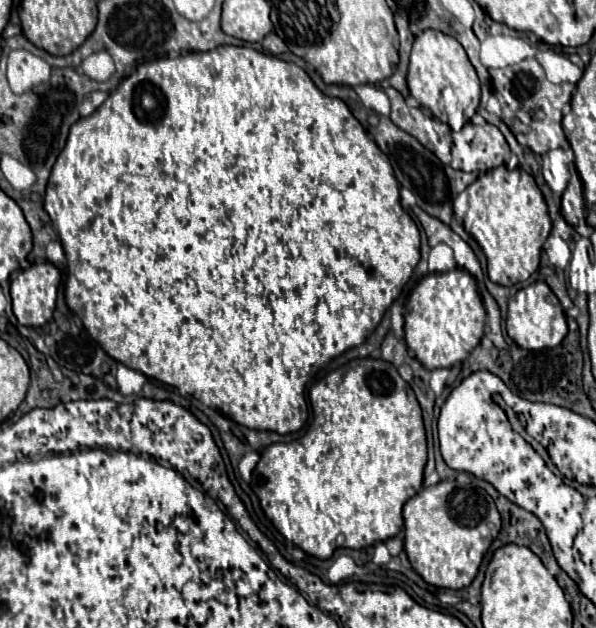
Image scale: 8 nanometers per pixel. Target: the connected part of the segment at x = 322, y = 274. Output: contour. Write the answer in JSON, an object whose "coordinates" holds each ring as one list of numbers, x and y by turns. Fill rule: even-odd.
{"coordinates":[[221,45,213,51,207,53,189,53,189,55,181,55,177,59,159,59,153,63,143,63,139,65,101,105,101,109,97,109,97,113,91,113,89,117,79,119,69,133,67,145,61,151,61,155,57,157,49,183,47,183,47,193,45,193,45,211,49,213,65,257,67,257,67,285,65,285,65,299,71,311,75,311,85,329,89,331,89,335,103,347,103,351,113,357,115,361,147,375,153,377,161,383,167,383,171,387,177,387,181,393,189,393,193,395,197,401,201,401,203,405,219,411,221,415,233,419,239,425,245,425,249,429,257,429,257,431,275,431,275,433,293,433,299,431,307,419,309,419,309,407,307,407,307,385,313,379,313,375,327,365,333,357,345,353,347,349,353,349,357,345,361,345,379,325,381,317,385,315,385,311,391,307,391,303,395,301,395,297,401,293,403,285,409,281,417,261,419,261,419,229,415,225,415,221,411,219,411,215,401,207,399,203,399,183,393,175,393,169,389,165,387,155,377,147,377,143,365,133,365,129,361,127,361,123,353,117,353,113,347,109,347,105,341,99,335,97,327,97,323,95,315,83,309,79,309,75,297,67,295,63,287,63,281,61,273,55,265,55,259,53,251,47,235,47,235,45]]}

